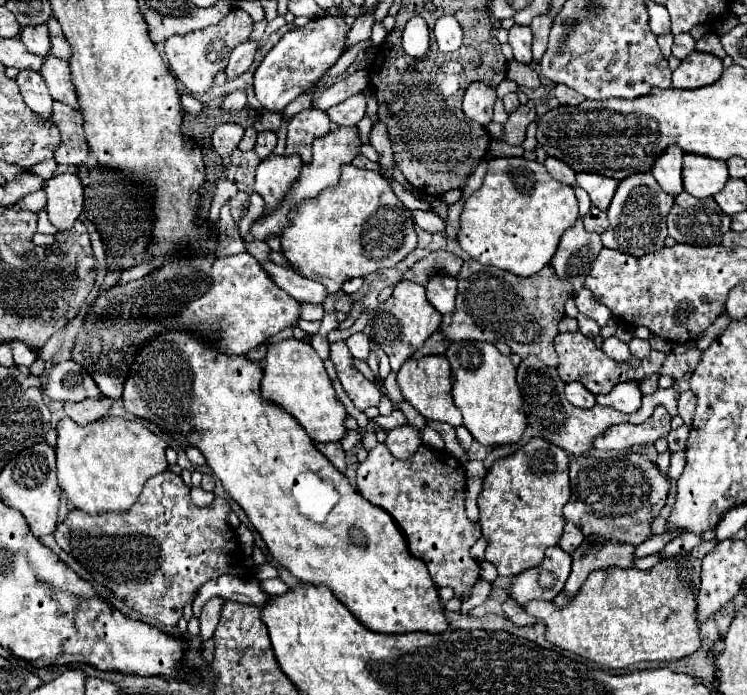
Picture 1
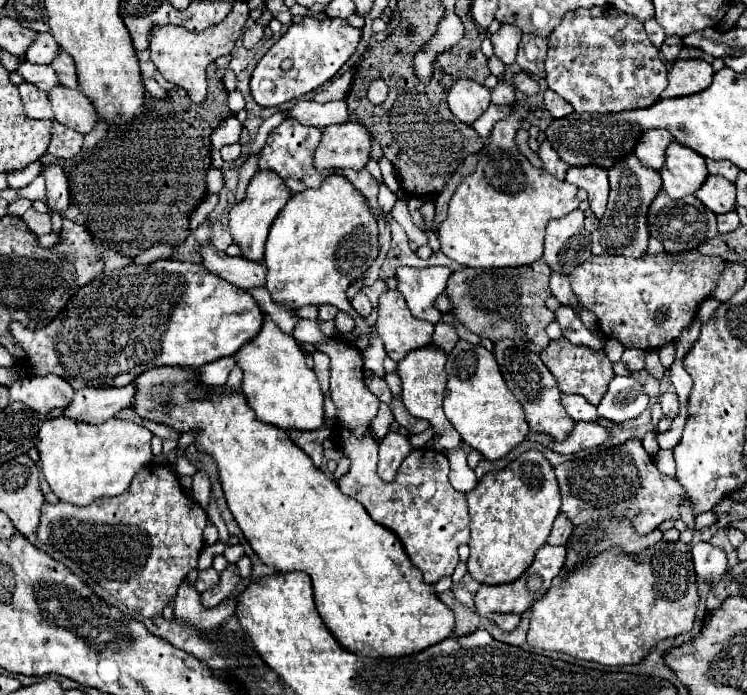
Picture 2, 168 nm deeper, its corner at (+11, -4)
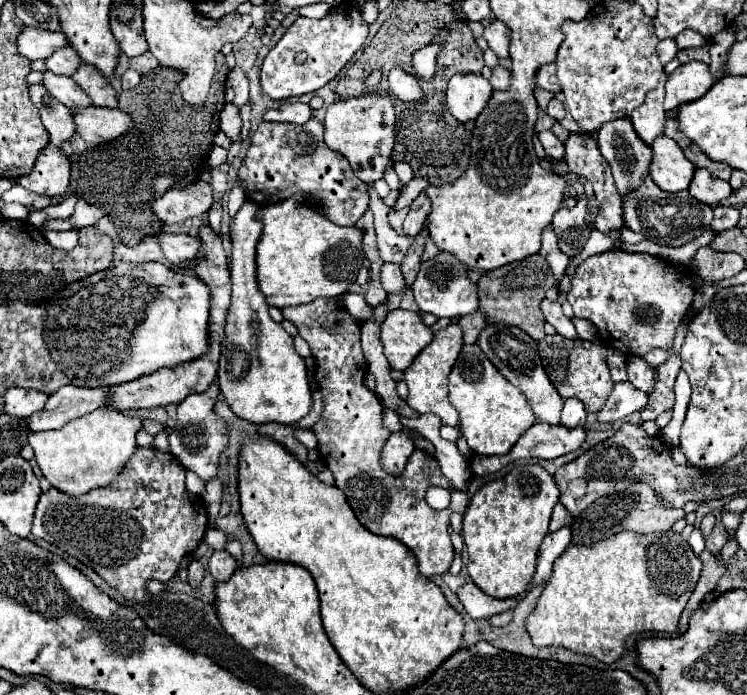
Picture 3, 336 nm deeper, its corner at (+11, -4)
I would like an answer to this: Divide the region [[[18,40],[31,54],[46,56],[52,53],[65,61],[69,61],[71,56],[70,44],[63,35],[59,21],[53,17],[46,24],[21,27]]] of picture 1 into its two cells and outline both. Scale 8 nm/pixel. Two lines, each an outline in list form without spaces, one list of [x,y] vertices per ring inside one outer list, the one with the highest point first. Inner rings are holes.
[[[50,17],[49,21],[46,22],[46,26],[50,32],[50,53],[55,54],[59,59],[69,61],[71,47],[67,43],[65,35],[63,35],[59,21],[56,18]]]
[[[46,24],[21,27],[18,40],[31,54],[46,56],[51,51],[50,32]]]

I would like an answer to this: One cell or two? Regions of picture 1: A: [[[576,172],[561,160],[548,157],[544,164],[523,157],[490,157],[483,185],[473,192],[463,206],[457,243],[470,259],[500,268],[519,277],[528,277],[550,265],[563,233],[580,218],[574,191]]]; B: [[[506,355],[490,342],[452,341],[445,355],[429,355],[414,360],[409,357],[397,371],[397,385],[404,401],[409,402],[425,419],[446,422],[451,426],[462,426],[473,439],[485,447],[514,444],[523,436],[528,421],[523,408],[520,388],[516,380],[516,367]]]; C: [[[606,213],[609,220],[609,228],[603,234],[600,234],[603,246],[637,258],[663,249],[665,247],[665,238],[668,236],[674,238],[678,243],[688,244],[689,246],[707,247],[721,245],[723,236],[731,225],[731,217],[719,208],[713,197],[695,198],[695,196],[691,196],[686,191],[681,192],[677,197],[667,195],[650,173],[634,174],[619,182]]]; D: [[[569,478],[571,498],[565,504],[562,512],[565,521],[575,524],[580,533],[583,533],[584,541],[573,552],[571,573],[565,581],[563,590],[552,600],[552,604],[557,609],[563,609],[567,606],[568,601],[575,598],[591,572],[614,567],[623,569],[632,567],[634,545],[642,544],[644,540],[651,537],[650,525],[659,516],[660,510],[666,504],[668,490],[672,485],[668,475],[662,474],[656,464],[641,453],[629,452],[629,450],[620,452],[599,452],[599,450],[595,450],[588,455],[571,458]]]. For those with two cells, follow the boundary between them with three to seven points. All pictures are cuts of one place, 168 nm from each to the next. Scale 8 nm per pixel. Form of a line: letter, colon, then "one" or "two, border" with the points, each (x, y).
A: two, border (544, 164), (546, 171), (554, 179), (573, 187)
B: two, border (443, 355), (448, 361), (451, 372), (452, 402), (460, 412), (462, 424)
C: two, border (674, 197), (672, 206), (666, 215), (668, 235)
D: two, border (584, 539), (592, 535), (599, 536), (605, 540), (633, 545)

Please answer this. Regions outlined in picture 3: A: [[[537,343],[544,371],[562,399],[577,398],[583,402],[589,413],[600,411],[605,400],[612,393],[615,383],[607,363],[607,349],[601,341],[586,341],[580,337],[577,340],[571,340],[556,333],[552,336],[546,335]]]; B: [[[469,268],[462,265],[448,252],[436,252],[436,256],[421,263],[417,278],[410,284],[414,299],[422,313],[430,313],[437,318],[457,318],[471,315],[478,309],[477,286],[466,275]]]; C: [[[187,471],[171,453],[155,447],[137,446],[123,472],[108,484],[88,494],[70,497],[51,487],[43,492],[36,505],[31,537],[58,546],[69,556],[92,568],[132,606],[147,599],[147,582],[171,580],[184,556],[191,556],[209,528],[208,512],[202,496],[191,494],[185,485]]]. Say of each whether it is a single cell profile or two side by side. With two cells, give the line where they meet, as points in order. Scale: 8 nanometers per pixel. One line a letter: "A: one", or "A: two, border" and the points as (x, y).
A: one
B: one
C: one

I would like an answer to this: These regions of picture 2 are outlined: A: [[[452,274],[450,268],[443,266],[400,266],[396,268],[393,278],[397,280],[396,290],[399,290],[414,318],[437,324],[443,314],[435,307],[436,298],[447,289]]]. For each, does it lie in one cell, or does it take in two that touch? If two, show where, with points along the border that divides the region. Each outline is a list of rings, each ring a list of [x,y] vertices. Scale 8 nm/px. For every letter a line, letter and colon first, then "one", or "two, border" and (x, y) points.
A: one

